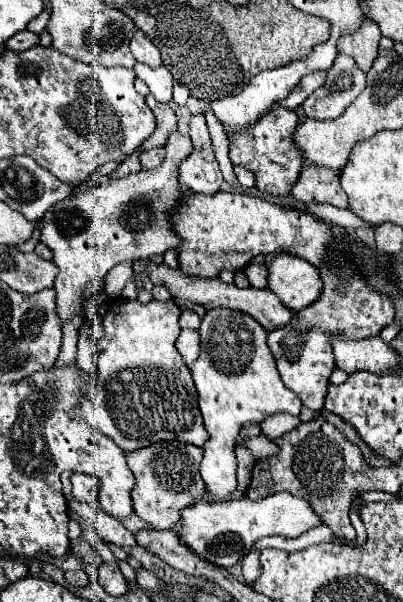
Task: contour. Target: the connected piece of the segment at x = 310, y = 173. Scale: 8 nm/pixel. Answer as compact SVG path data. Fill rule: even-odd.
M308 163L302 165L300 177L290 195L302 203L316 201L330 203L340 209L348 207L348 197L340 187L340 171L328 171L322 167L312 167Z

